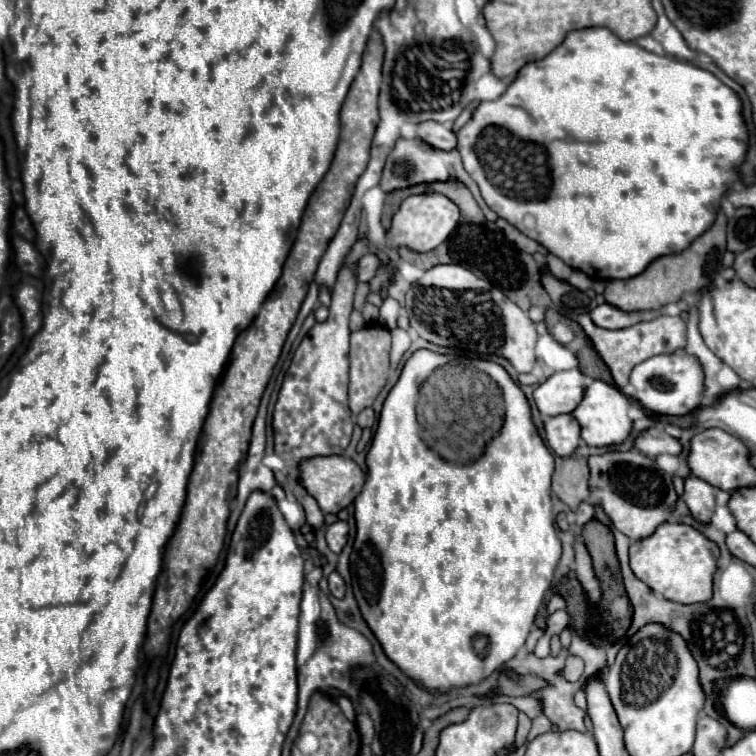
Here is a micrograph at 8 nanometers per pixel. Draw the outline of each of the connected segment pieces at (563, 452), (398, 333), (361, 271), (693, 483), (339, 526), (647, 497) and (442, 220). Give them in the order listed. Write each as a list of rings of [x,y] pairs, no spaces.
[[[555,415],[543,423],[545,439],[549,449],[559,455],[567,457],[579,445],[579,423],[571,415]]]
[[[393,329],[391,331],[393,335],[393,347],[391,347],[391,369],[395,369],[403,357],[403,353],[409,349],[411,345],[411,337],[407,331],[403,329]]]
[[[375,253],[363,255],[363,257],[355,263],[355,277],[357,277],[357,281],[369,281],[369,279],[375,275],[377,267],[379,267],[379,259],[377,259]]]
[[[697,477],[685,479],[683,501],[687,503],[691,515],[699,523],[709,523],[715,511],[715,489]]]
[[[337,521],[327,527],[327,545],[333,553],[341,553],[345,547],[349,534],[349,526],[345,521]]]
[[[607,451],[603,455],[587,457],[589,465],[589,491],[599,499],[601,509],[611,519],[613,527],[629,539],[637,541],[651,535],[657,525],[667,521],[671,515],[677,495],[669,473],[661,471],[657,463],[643,453],[629,451]]]
[[[441,193],[411,195],[399,205],[397,213],[393,215],[391,227],[389,227],[389,231],[385,231],[385,245],[391,251],[397,251],[399,247],[407,247],[415,253],[433,251],[451,235],[451,231],[459,223],[459,217],[461,217],[459,207],[449,197],[445,197]]]

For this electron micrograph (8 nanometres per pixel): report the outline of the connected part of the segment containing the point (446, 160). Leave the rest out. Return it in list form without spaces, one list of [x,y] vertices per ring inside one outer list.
[[[399,137],[393,151],[389,153],[387,157],[387,163],[385,163],[385,169],[383,169],[383,177],[381,177],[381,189],[387,193],[387,191],[393,191],[393,189],[403,189],[403,187],[409,187],[409,185],[415,185],[415,183],[423,183],[423,181],[443,181],[447,177],[457,177],[459,181],[463,181],[469,191],[473,193],[475,201],[479,203],[483,215],[487,221],[497,221],[497,215],[485,205],[483,197],[479,195],[479,187],[477,183],[469,177],[469,173],[463,169],[463,163],[461,163],[461,155],[459,151],[439,151],[439,149],[433,149],[431,145],[419,141],[419,139],[405,139],[405,137]]]

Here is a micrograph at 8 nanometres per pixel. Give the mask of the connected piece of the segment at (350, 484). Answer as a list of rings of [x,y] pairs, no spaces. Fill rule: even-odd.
[[[341,455],[313,457],[313,459],[307,459],[301,463],[301,483],[317,499],[323,513],[337,515],[341,509],[349,507],[355,501],[355,497],[361,493],[365,475],[353,459],[347,459]]]

